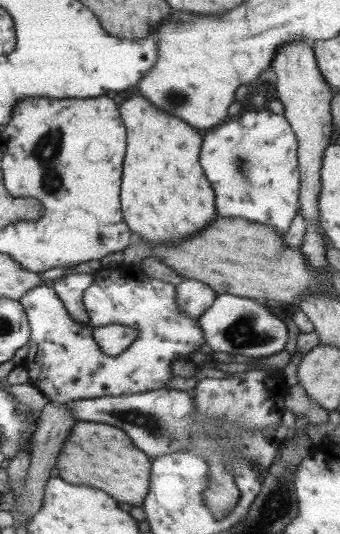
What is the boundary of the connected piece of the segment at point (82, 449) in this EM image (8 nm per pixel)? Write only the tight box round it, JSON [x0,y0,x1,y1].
[56,420,151,507]

